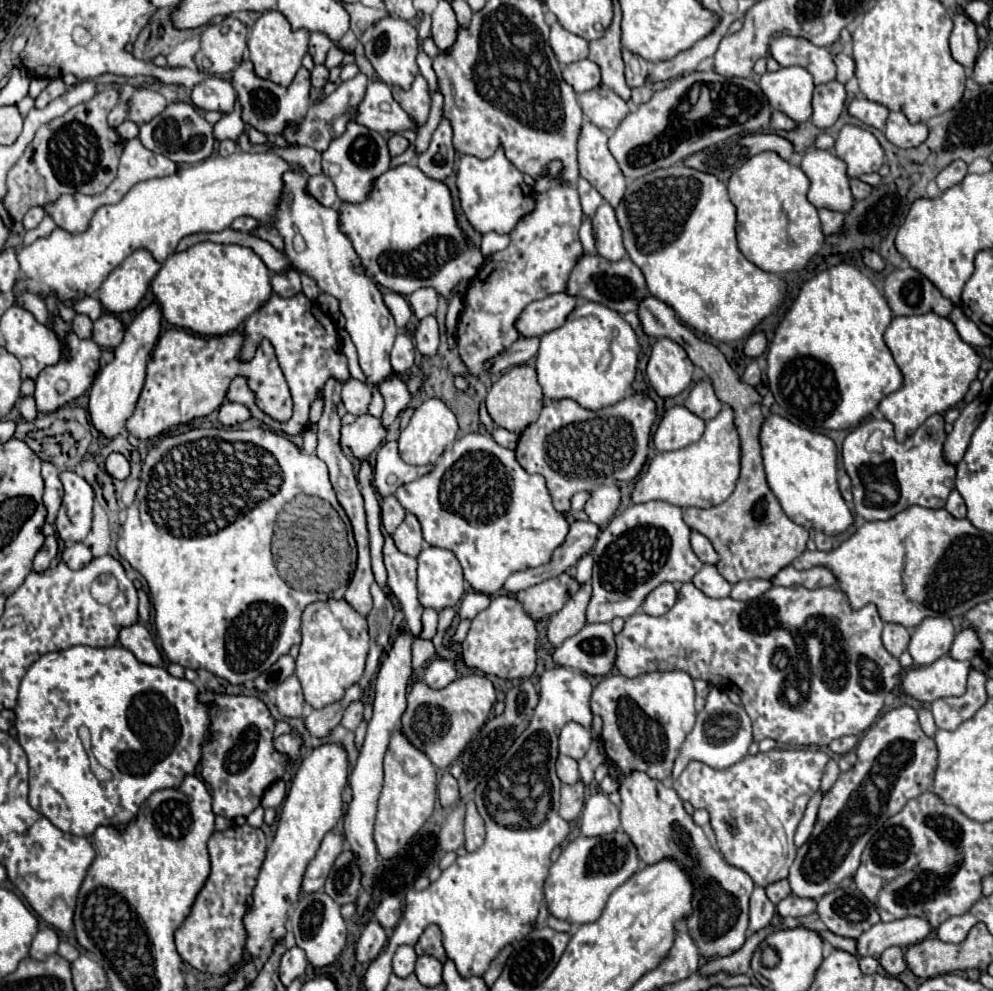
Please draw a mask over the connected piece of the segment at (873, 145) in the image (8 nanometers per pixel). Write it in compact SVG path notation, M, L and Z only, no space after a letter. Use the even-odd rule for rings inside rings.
M845 125L835 141L835 153L847 163L849 177L875 173L883 165L883 147L875 135L857 125Z

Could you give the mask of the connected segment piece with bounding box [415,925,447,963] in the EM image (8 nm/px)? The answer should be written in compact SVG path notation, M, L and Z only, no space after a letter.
M429 925L425 929L425 933L421 935L419 943L415 945L415 951L417 951L417 955L433 955L441 963L445 963L447 955L445 955L443 945L441 945L441 929L437 925Z

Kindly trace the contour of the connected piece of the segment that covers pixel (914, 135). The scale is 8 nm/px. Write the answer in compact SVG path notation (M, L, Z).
M901 111L891 113L887 119L887 127L885 127L885 137L901 149L919 147L927 139L927 133L929 133L929 129L925 123L911 125L909 119Z

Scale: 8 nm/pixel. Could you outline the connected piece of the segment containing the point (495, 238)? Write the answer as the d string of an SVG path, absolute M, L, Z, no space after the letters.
M487 233L483 237L483 243L481 243L481 253L485 257L491 257L493 253L497 251L503 251L507 245L509 245L509 237L507 235L499 235L499 233Z

